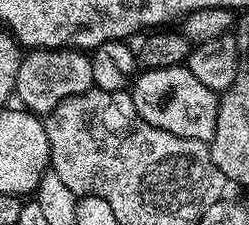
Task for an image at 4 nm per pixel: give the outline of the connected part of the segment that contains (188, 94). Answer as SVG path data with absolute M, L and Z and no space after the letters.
M188 65L141 70L132 83L131 93L139 116L143 116L147 124L163 128L163 132L187 136L191 140L199 140L206 144L215 136L218 95L211 88L207 88L203 80L191 76Z

